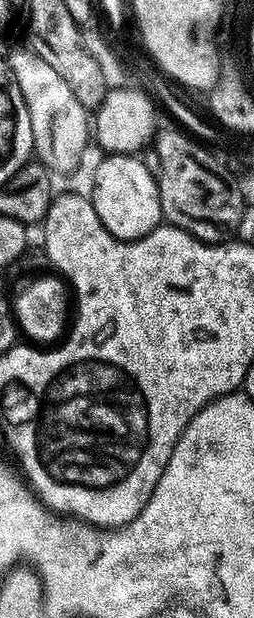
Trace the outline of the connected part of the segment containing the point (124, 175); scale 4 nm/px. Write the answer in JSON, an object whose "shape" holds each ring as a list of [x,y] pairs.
{"shape":[[[107,154],[94,171],[94,184],[88,190],[90,204],[100,217],[100,225],[119,241],[140,241],[151,235],[163,222],[157,178],[148,173],[145,162],[137,154]]]}

